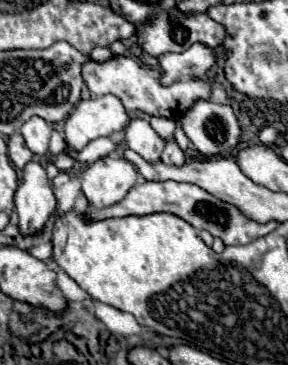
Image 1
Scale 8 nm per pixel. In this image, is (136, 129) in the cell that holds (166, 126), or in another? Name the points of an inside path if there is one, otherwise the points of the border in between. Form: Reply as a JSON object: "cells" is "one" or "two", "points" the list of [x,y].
{"cells":"two","points":[[146,117],[154,131],[165,140]]}

